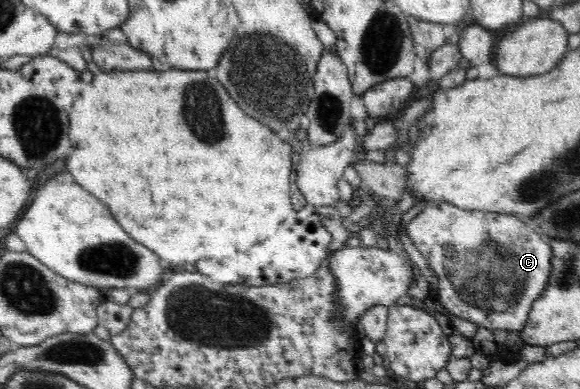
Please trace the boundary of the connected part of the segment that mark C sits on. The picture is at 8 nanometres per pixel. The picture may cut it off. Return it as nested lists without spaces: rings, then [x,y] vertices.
[[[427,203],[420,214],[409,224],[405,226],[407,235],[414,242],[419,252],[427,258],[430,267],[436,272],[438,276],[438,286],[433,289],[431,286],[431,292],[437,300],[444,305],[444,308],[456,314],[469,322],[473,322],[477,326],[484,326],[485,328],[495,332],[499,330],[507,331],[521,331],[523,330],[524,324],[527,322],[528,313],[531,312],[533,302],[540,298],[543,294],[543,290],[547,288],[547,281],[551,270],[551,257],[552,248],[548,245],[547,240],[538,231],[535,230],[534,226],[527,226],[525,222],[517,220],[515,216],[505,216],[505,214],[491,214],[491,212],[481,210],[461,210],[458,206],[453,206],[451,203]]]

